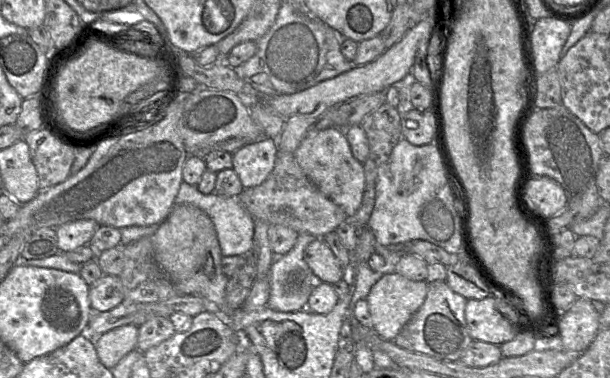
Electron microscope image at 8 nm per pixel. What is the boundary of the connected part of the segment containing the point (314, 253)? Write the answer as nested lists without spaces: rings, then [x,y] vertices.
[[[321,238],[305,248],[304,260],[319,282],[334,284],[345,277],[339,260]]]

